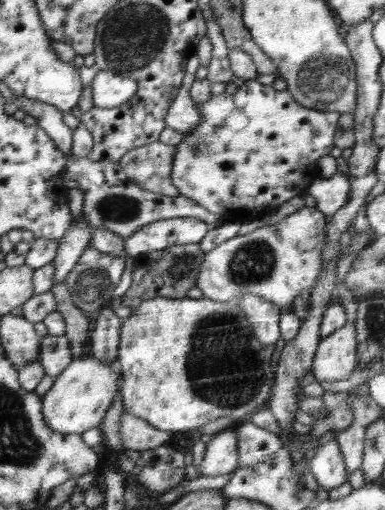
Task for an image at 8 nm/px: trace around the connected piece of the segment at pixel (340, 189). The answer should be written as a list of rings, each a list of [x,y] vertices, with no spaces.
[[[337,171],[330,178],[319,178],[310,184],[307,194],[315,197],[315,208],[322,213],[332,215],[349,202],[349,185],[351,179],[344,173]]]

